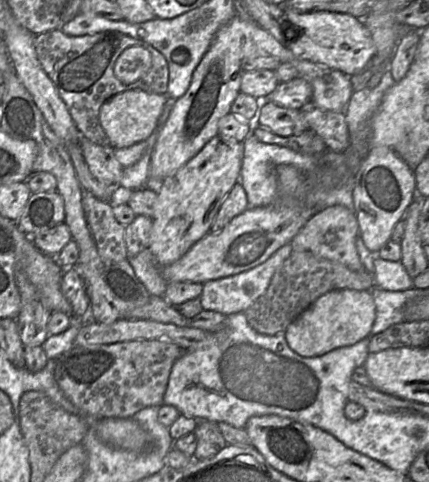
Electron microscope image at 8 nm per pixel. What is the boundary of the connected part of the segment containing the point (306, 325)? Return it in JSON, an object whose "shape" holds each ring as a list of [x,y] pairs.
{"shape":[[[337,289],[317,298],[284,331],[289,347],[305,357],[321,356],[333,349],[353,345],[369,335],[376,308],[369,290]]]}

